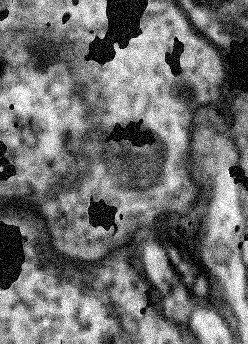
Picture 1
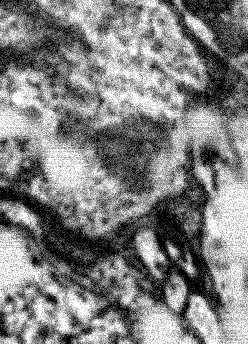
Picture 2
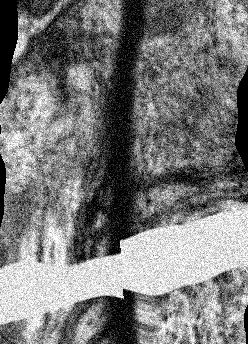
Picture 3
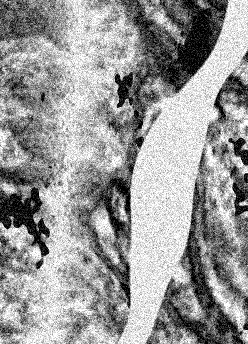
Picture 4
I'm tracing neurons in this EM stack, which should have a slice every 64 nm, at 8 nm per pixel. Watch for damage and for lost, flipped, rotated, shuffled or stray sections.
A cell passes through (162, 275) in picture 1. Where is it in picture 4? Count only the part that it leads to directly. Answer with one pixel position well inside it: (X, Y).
(103, 226)

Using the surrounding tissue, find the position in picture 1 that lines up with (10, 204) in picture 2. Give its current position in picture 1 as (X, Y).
(15, 213)

